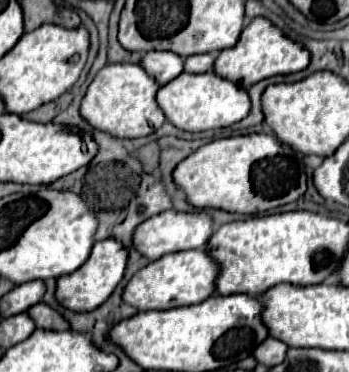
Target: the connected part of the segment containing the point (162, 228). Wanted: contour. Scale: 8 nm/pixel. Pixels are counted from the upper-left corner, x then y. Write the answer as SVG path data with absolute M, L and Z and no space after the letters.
M168 210L162 212L154 218L148 218L138 226L138 232L134 232L134 246L152 262L158 260L170 252L180 252L180 250L190 250L190 248L206 248L206 242L214 234L212 228L212 218L206 212L178 212L178 210Z

